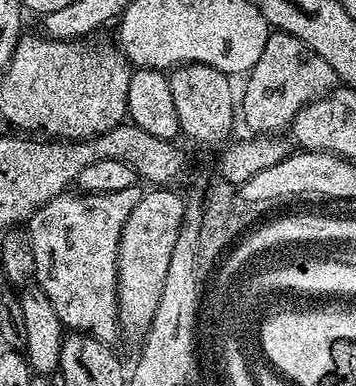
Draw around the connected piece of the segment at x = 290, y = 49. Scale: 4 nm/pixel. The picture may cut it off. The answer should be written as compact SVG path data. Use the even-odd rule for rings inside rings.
M282 32L268 33L265 50L261 52L261 60L257 60L255 67L246 75L245 81L247 87L244 88L243 94L241 90L241 118L242 121L243 118L247 121L251 132L259 136L275 136L280 133L278 130L286 131L303 106L309 105L314 98L323 98L337 86L333 68L329 68L329 64L325 64L325 60L321 60L317 52L313 52L301 40L297 40L297 36Z

